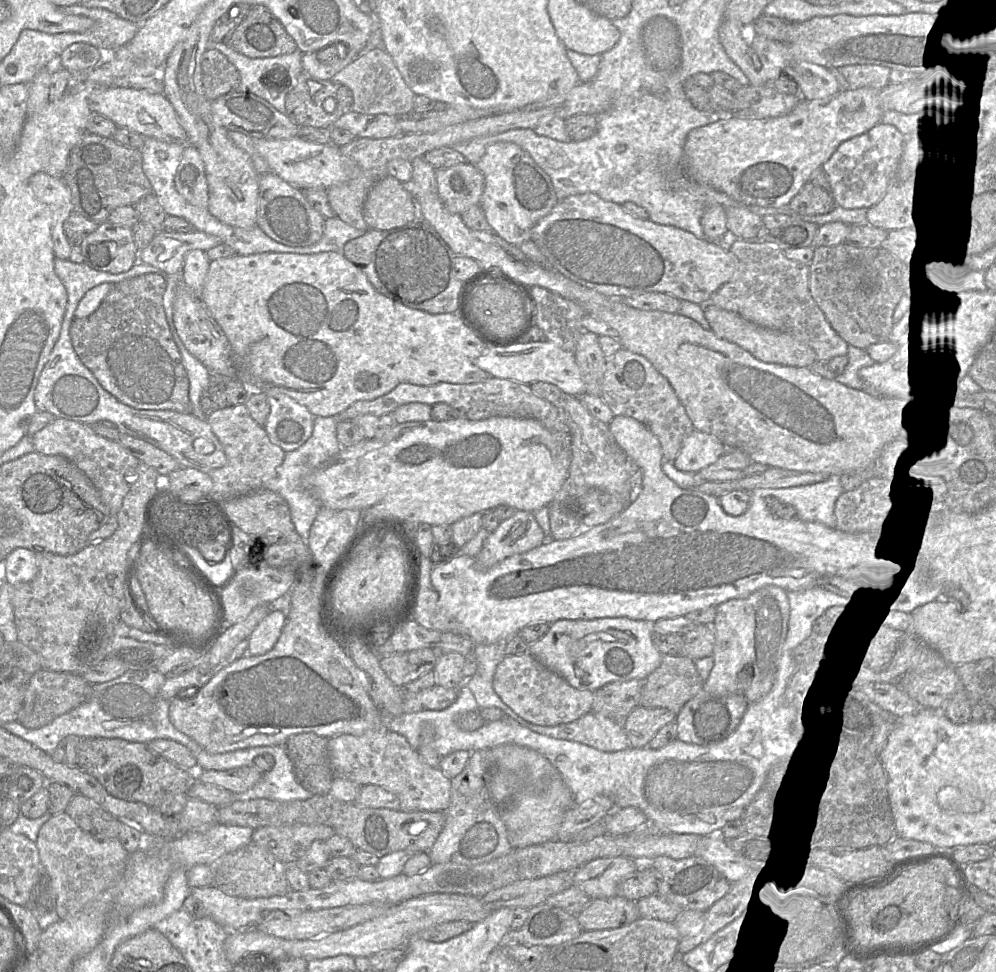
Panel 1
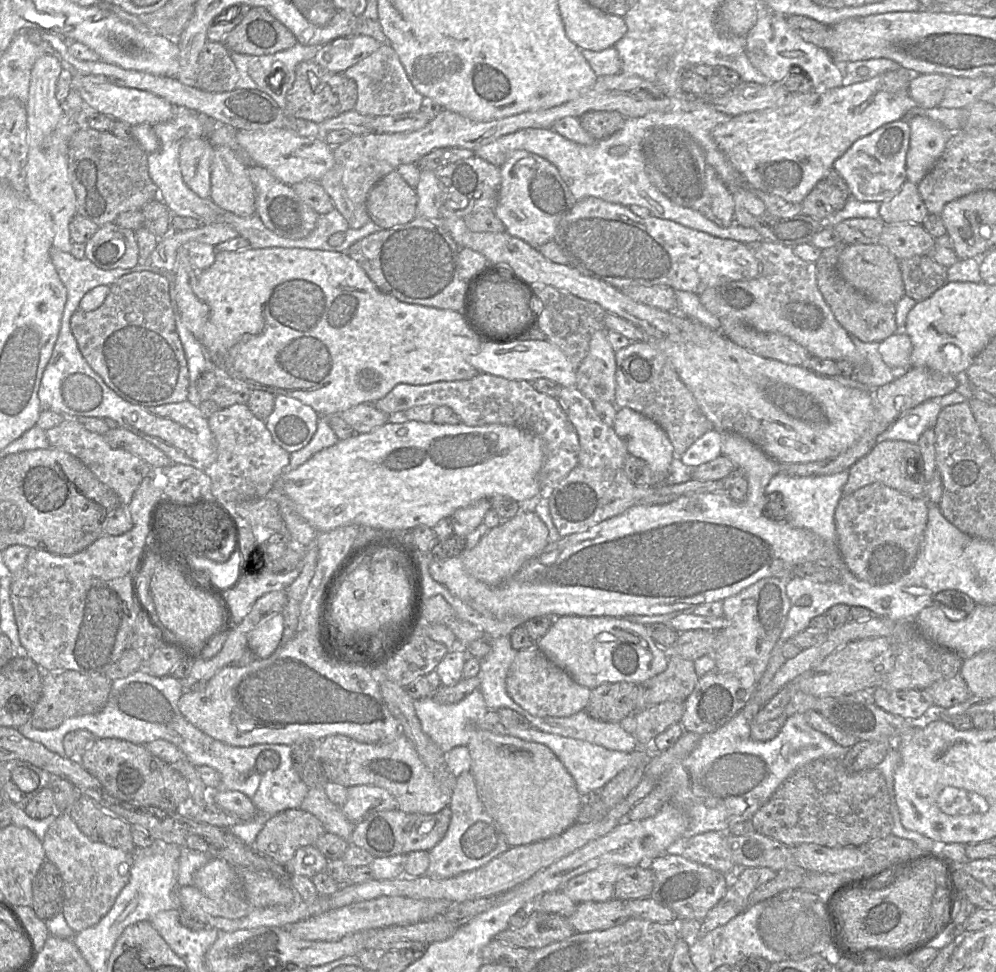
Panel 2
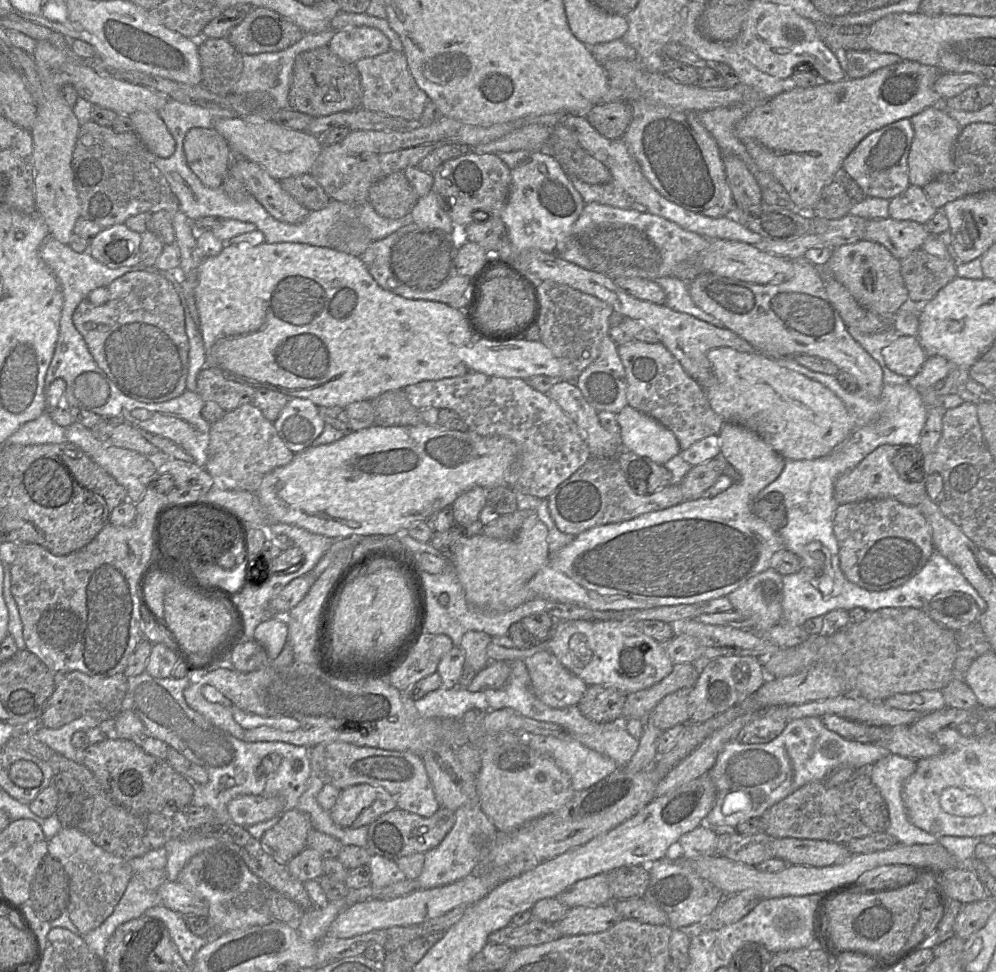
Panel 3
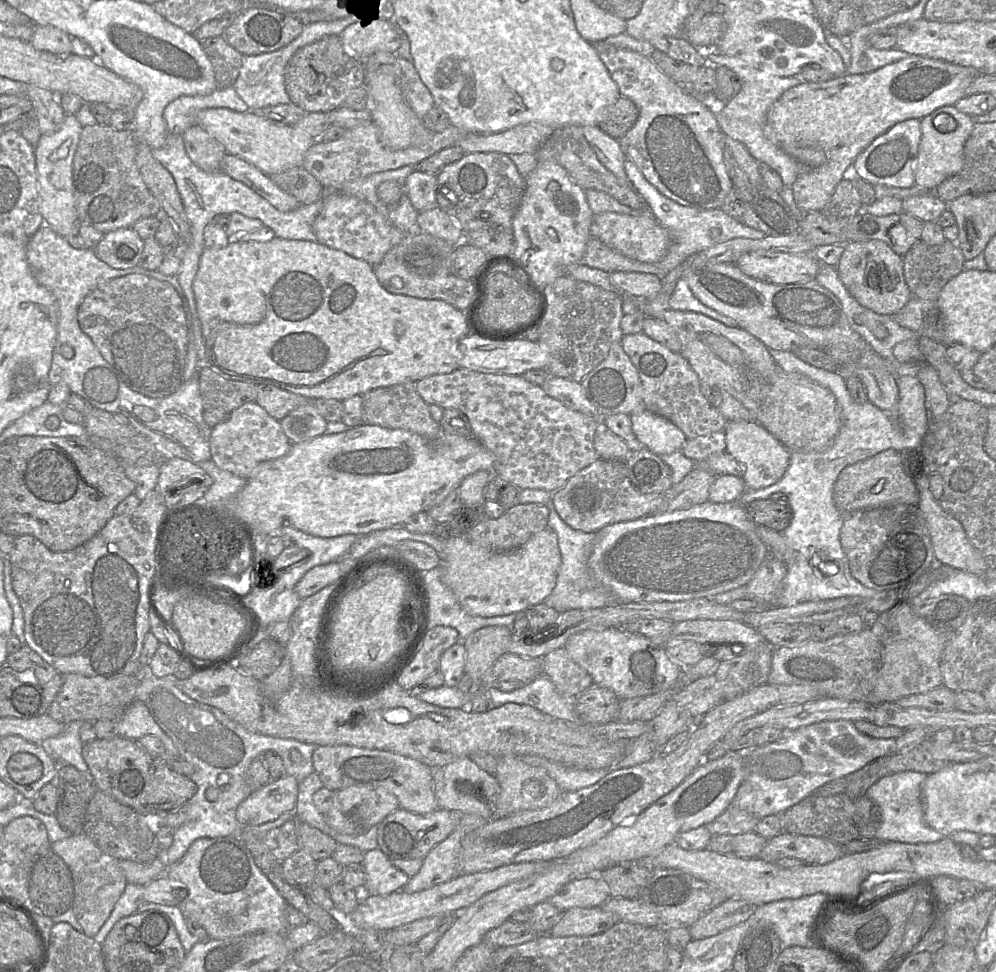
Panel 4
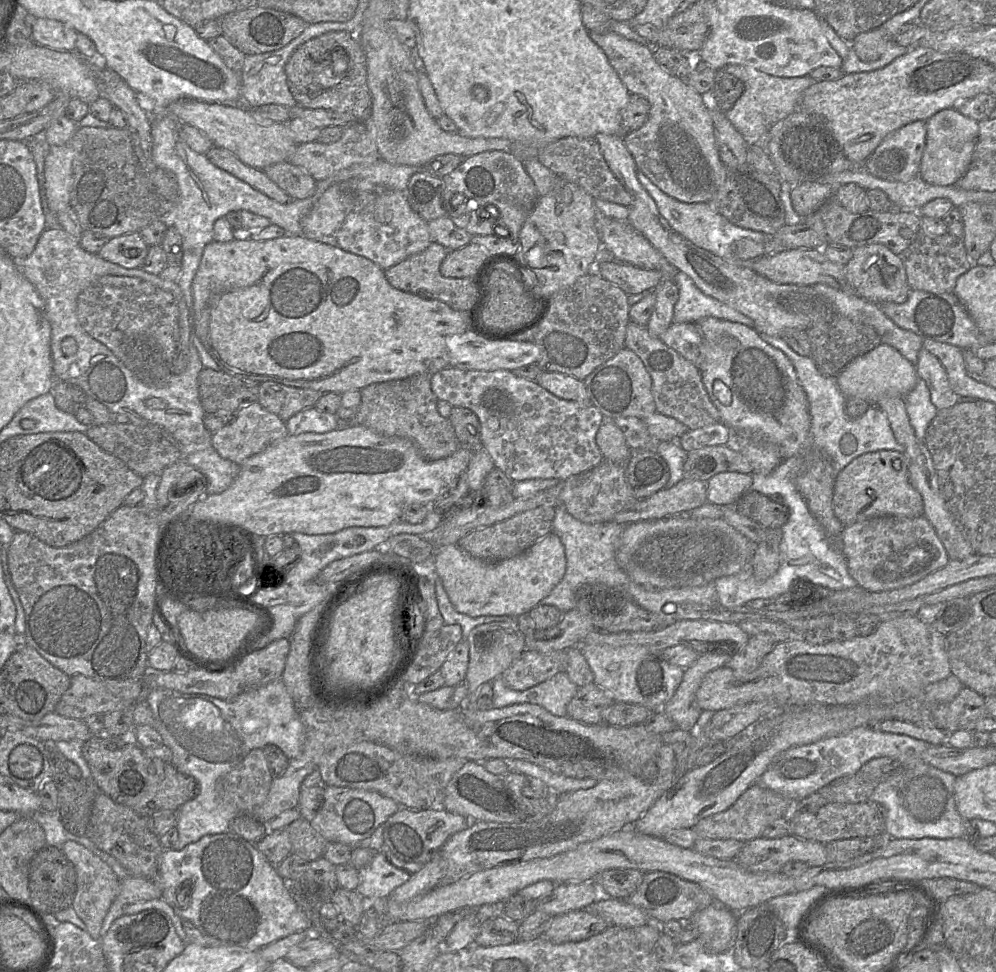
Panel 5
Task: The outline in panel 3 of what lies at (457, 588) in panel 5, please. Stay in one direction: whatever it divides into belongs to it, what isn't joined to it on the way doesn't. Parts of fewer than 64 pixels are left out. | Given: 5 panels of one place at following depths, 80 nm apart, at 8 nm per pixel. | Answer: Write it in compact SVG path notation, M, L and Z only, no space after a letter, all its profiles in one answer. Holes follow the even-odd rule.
M535 514L528 517L511 539L498 540L483 534L464 536L453 546L451 562L467 600L489 612L506 612L534 599L529 580L549 560L547 527Z

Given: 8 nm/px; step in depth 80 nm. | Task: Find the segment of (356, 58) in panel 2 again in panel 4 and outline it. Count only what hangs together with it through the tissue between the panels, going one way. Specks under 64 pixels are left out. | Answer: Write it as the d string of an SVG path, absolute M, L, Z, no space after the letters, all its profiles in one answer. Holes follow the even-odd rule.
M373 19L347 26L339 37L347 54L365 60L377 51L395 53L401 44L400 32L389 19Z

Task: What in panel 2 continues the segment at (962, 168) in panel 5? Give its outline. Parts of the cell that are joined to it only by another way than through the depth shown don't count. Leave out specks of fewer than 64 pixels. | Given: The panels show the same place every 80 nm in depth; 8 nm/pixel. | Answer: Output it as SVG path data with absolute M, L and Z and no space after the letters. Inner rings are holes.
M924 116L909 120L911 137L906 159L906 178L918 185L941 157L953 132Z

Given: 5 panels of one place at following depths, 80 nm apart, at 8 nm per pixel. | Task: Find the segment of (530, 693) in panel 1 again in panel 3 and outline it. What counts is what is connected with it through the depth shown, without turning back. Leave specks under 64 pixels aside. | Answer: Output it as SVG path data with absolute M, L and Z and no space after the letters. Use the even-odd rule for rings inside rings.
M548 650L525 658L531 689L545 705L564 708L577 705L588 685L568 671Z

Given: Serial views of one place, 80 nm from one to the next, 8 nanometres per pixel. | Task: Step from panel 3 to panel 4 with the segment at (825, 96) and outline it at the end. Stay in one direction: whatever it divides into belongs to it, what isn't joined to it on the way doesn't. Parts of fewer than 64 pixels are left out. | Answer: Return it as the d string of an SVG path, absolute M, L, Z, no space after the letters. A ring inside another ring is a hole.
M910 54L894 63L873 72L834 77L826 82L801 82L786 92L771 106L767 113L763 131L768 139L788 155L788 149L807 146L820 147L826 155L826 162L819 168L803 170L792 185L794 201L803 214L824 211L835 188L845 174L853 173L852 164L857 156L879 135L895 124L919 119L943 106L953 106L967 95L968 87L978 75L971 67L962 66L945 60Z

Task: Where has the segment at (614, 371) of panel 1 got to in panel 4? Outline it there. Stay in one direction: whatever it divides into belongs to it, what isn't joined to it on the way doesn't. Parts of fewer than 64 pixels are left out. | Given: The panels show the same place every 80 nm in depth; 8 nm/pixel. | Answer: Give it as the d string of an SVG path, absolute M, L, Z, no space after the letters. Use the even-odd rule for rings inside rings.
M643 332L624 335L620 343L638 373L644 409L671 421L687 439L725 429L728 421L704 396L697 374L680 353L671 351Z

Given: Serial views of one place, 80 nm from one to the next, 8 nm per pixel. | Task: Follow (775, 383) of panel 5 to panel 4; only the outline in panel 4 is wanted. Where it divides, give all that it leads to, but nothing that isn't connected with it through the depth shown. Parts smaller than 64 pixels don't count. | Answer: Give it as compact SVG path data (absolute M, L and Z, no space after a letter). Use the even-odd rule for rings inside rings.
M667 309L660 319L677 331L682 344L680 354L697 374L707 400L728 422L756 422L771 384L781 373L770 350L744 329L728 327L699 313Z

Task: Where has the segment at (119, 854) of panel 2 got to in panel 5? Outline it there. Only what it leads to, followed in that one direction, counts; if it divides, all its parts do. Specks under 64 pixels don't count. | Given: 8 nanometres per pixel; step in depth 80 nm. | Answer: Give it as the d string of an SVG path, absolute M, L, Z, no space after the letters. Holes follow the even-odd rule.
M67 841L61 850L72 862L77 874L77 891L73 901L73 909L86 925L86 931L94 940L101 940L100 929L103 921L120 889L120 879L99 856L83 845Z

